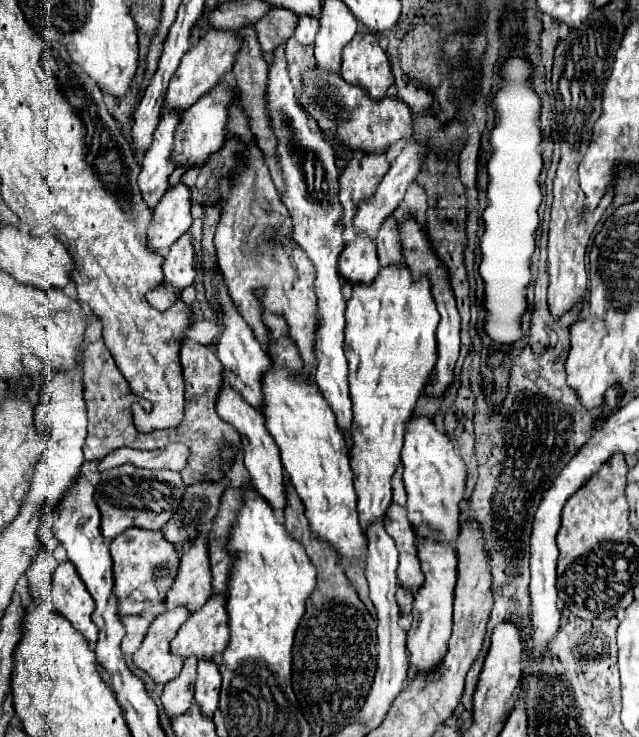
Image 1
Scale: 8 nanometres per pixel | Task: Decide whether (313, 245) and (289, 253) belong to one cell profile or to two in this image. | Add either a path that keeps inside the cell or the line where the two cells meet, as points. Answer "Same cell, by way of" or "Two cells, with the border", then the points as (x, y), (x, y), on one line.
Two cells, with the border (289, 212), (293, 223), (292, 237), (301, 247), (301, 250), (304, 250), (305, 254), (308, 255), (309, 262), (312, 262), (316, 268), (315, 287)

